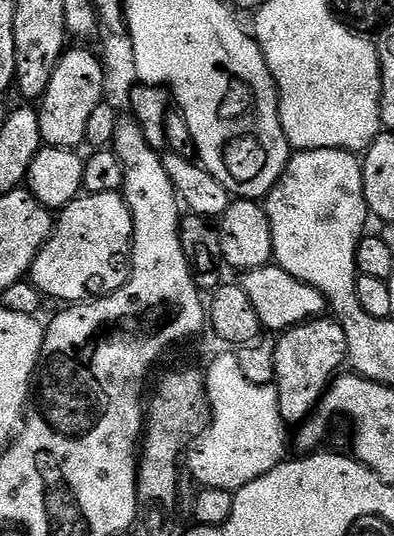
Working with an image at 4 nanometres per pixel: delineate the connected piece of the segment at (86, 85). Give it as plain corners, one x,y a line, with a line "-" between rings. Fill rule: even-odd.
87,47
79,48
83,49
68,48
50,77
46,78
47,90
43,93
43,102
37,105
44,145
78,150
79,144
82,146
87,140
89,115
93,115
93,107
101,104
103,99
100,54
95,51
90,53

